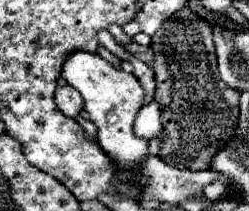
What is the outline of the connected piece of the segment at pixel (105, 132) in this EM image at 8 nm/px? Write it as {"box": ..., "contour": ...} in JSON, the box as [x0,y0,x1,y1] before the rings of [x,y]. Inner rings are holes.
{"box":[62,50,148,194],"contour":[[[74,50],[66,56],[62,64],[62,78],[82,94],[84,108],[88,110],[92,122],[98,126],[98,144],[104,148],[104,152],[110,154],[110,158],[118,166],[114,188],[118,192],[136,194],[134,170],[148,154],[146,150],[148,142],[136,138],[132,132],[132,124],[134,124],[136,112],[140,110],[140,102],[144,96],[140,82],[134,78],[133,73],[127,73],[116,66],[108,66],[106,70],[106,60],[100,54],[94,54],[88,50]]]}

